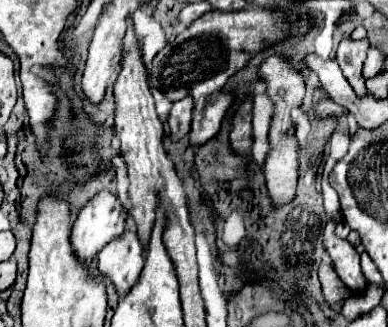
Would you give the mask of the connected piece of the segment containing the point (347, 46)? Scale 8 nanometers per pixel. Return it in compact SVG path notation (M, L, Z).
M342 39L338 45L338 53L336 53L338 65L342 67L344 75L350 79L350 85L359 97L367 91L365 79L362 76L362 67L368 49L370 49L368 39L362 39L362 41Z

